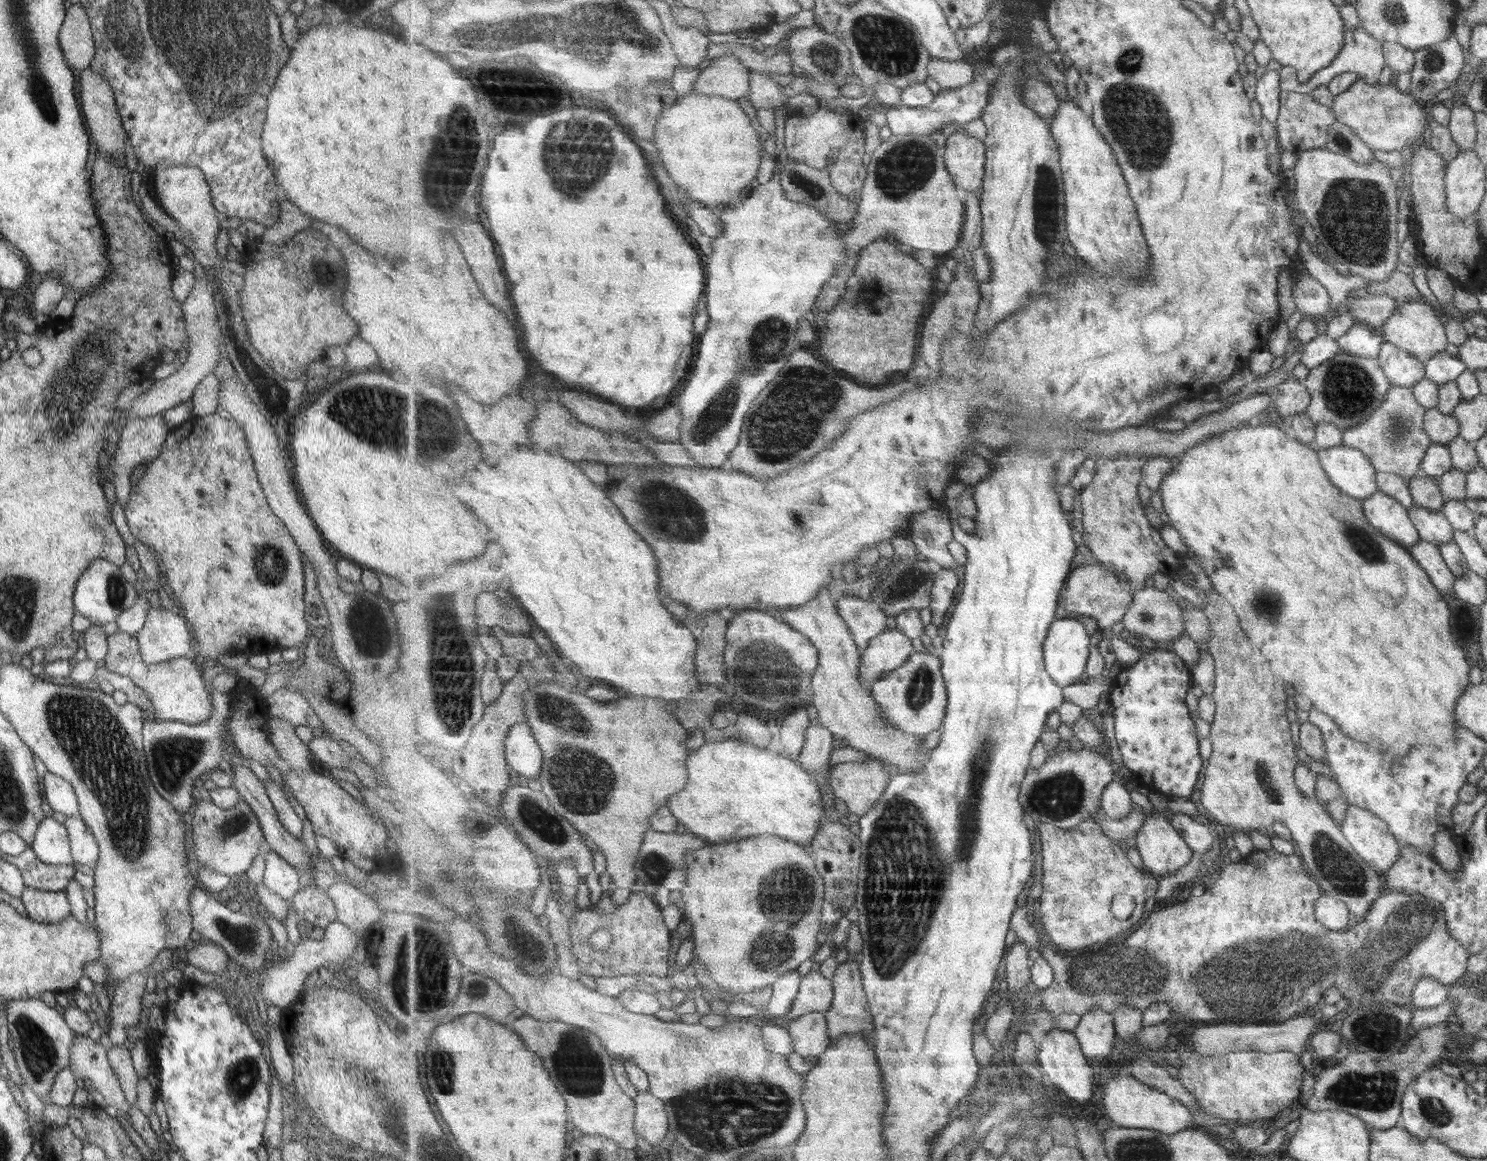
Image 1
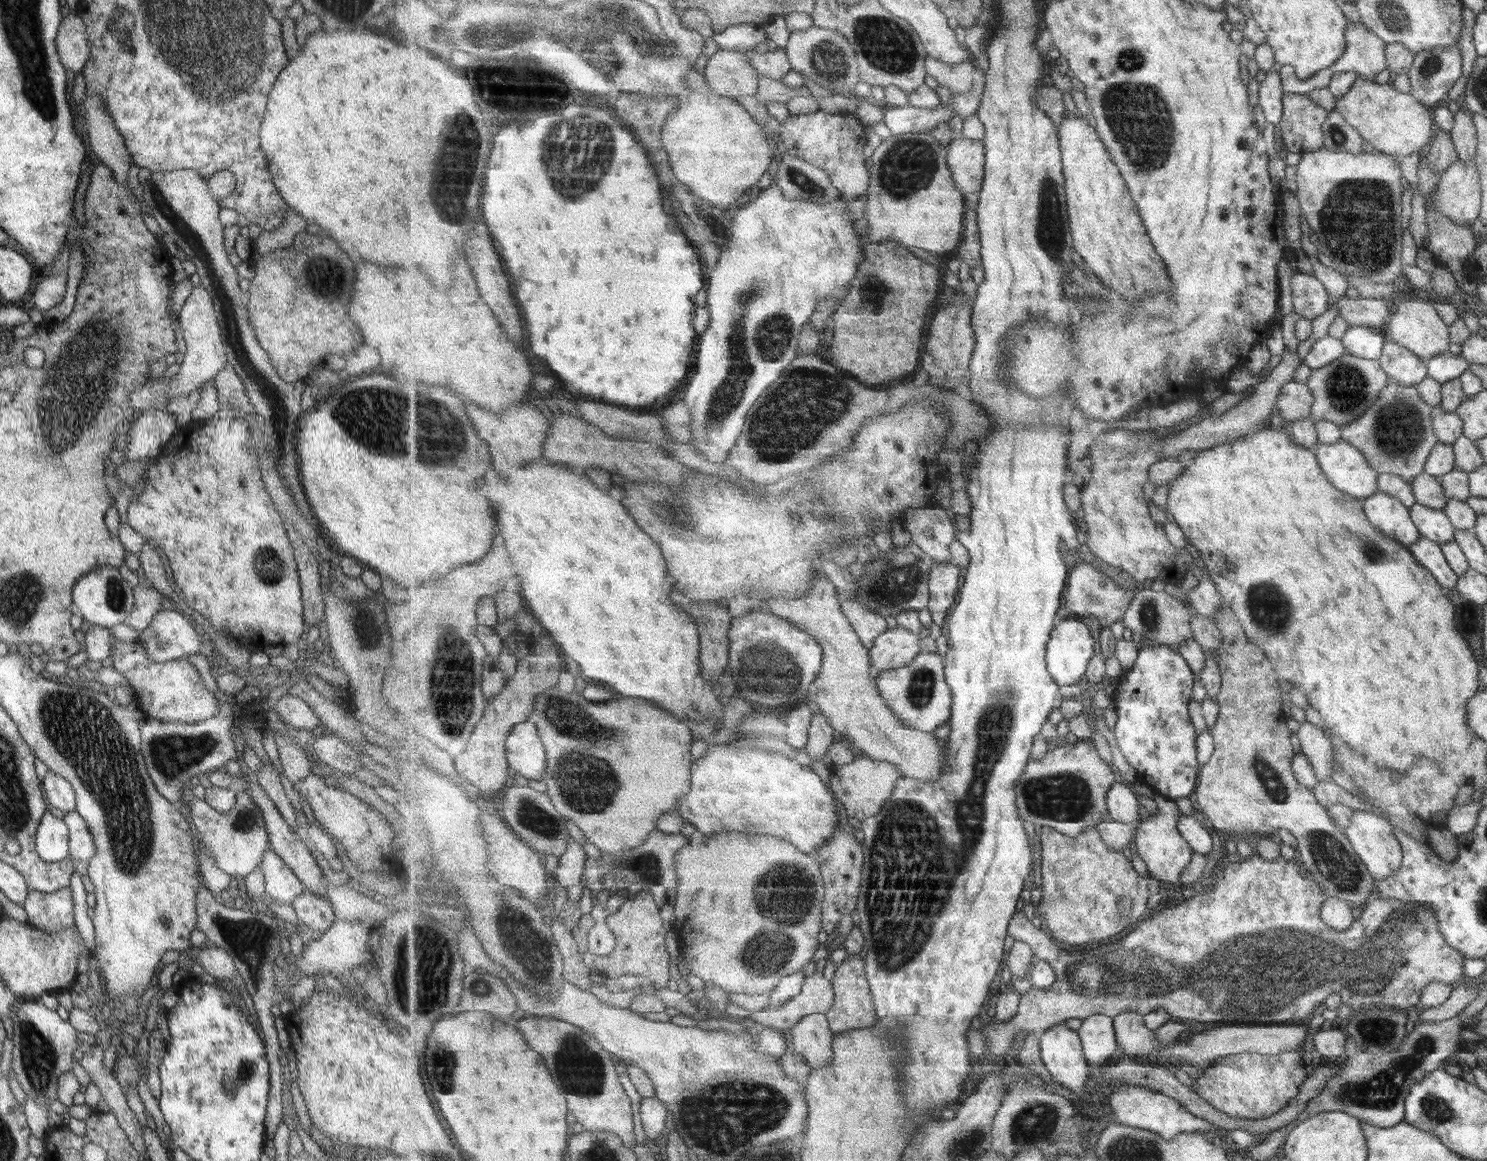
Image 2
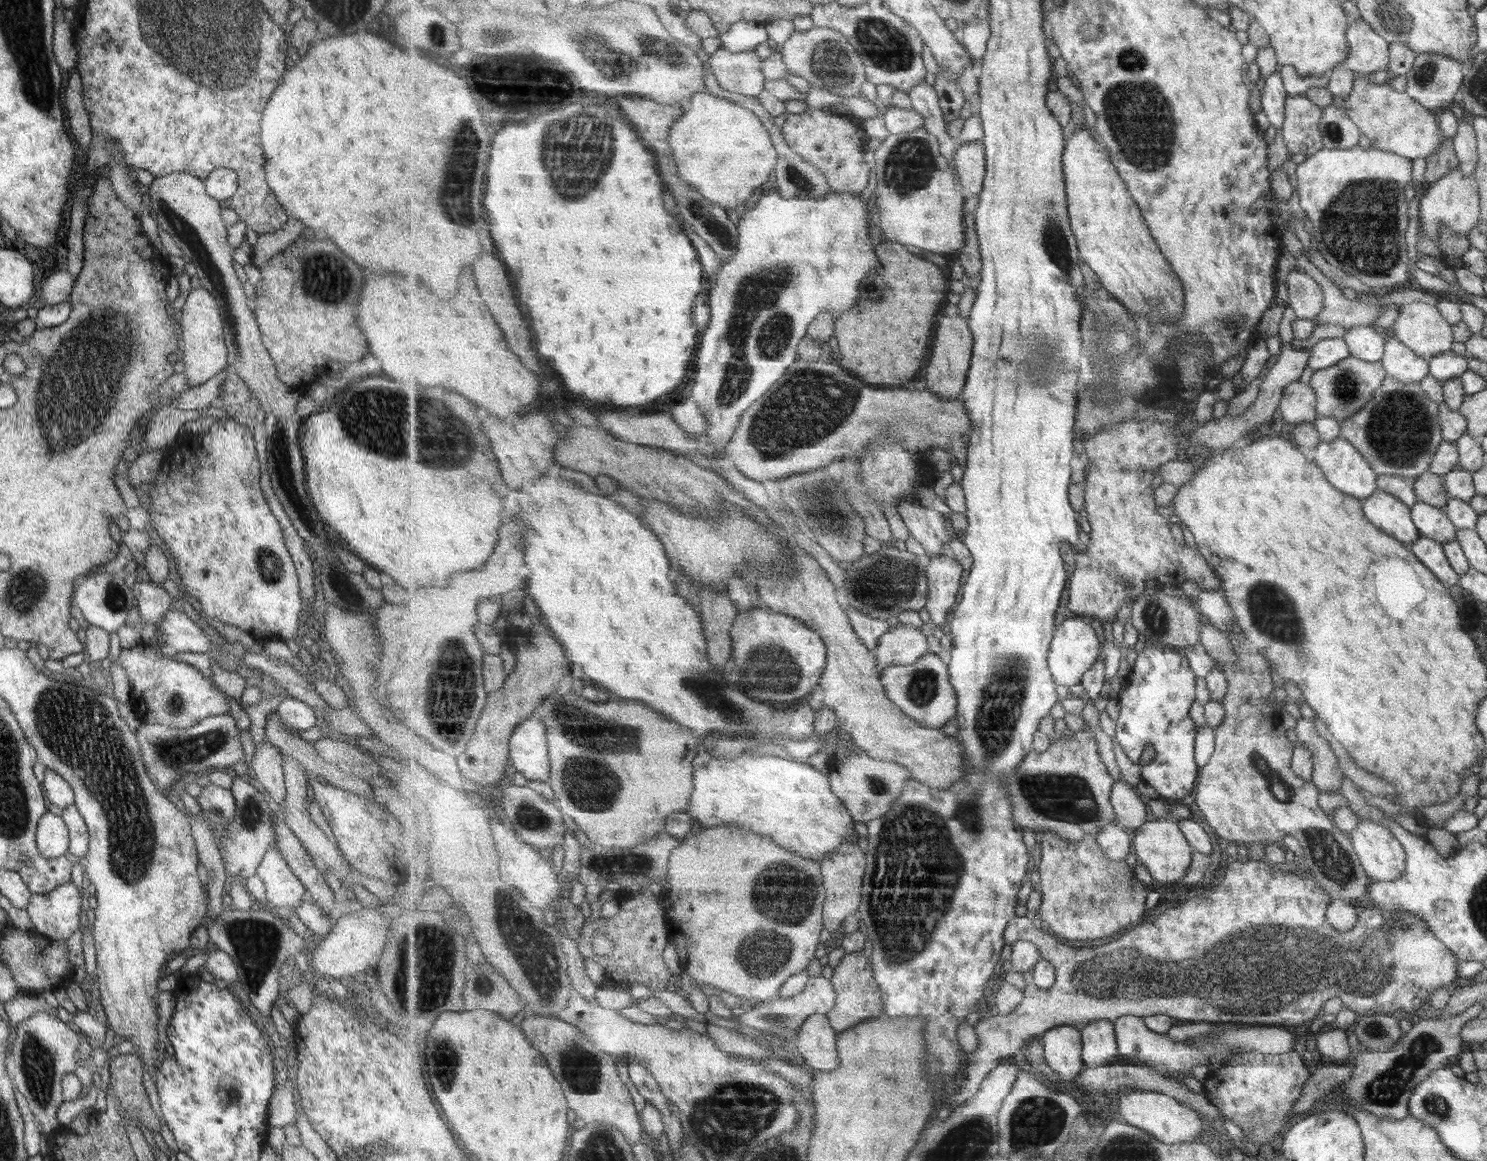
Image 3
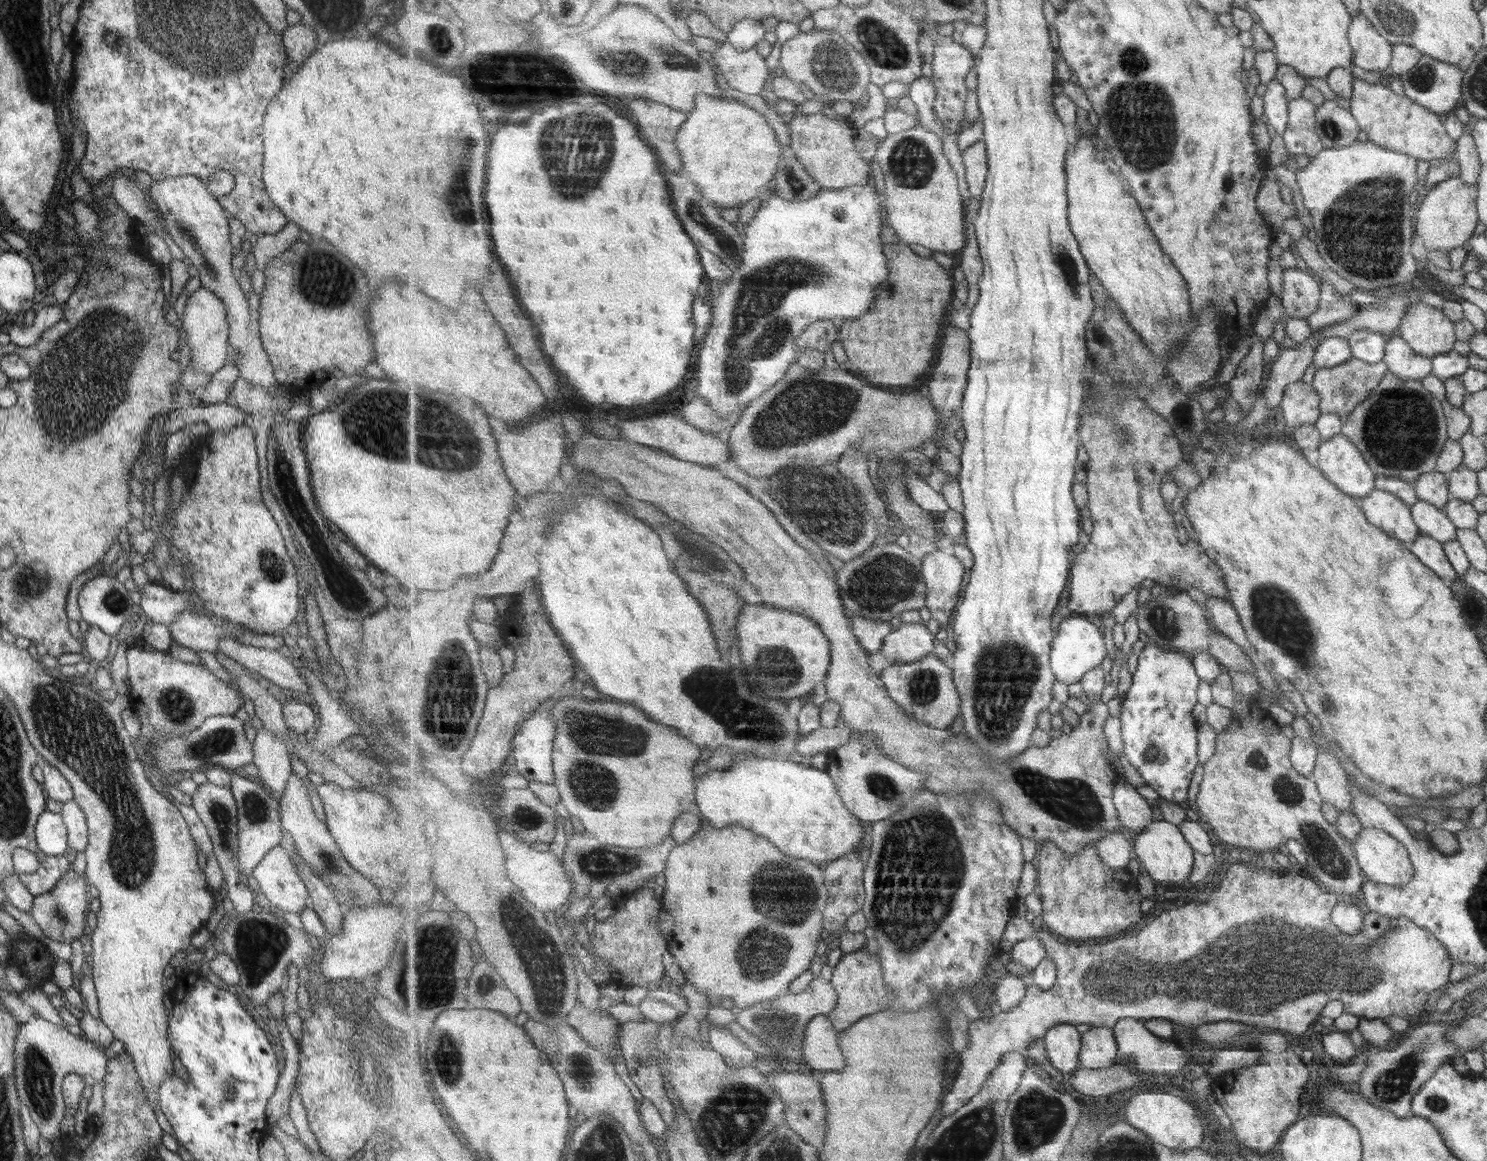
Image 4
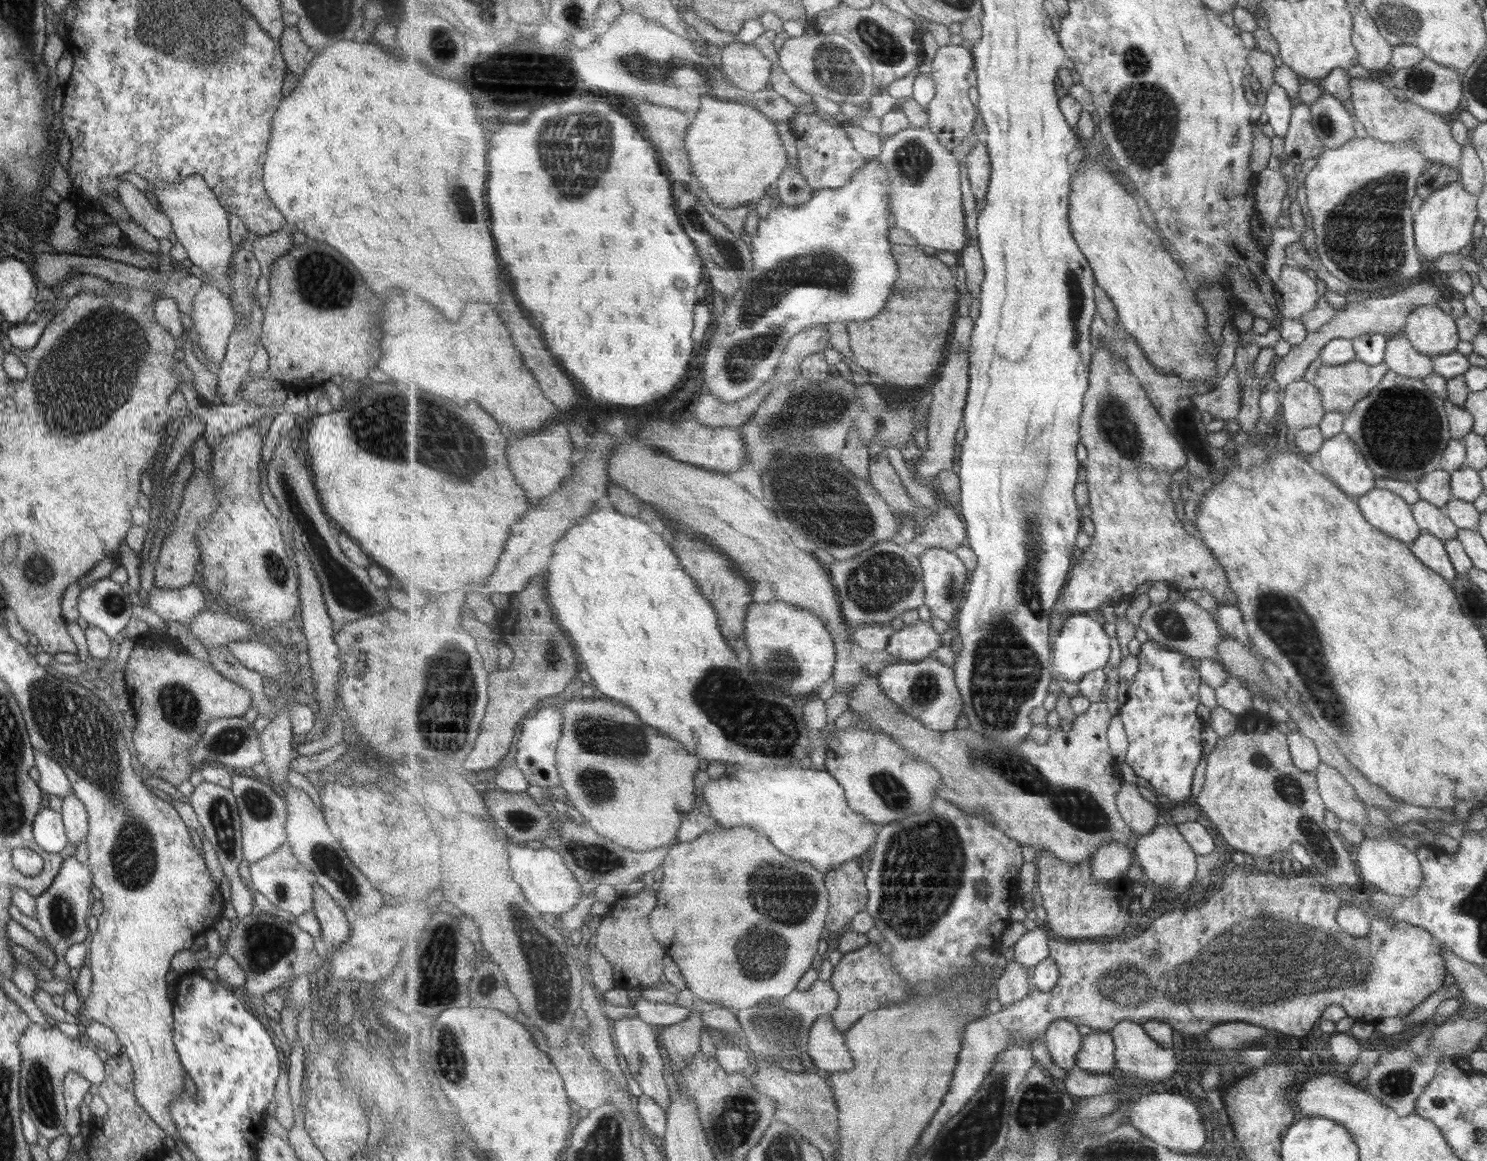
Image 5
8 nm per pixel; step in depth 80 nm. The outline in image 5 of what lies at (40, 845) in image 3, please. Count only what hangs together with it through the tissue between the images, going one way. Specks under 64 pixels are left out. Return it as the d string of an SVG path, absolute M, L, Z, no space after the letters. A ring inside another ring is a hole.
M39 808L33 818L32 837L45 852L57 854L63 850L68 840L60 813L52 809Z

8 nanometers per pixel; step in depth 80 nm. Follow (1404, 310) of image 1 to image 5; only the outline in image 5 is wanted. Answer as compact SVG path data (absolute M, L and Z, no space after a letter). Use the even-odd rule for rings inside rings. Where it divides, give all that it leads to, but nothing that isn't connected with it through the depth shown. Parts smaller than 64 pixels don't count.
M1435 304L1416 306L1407 315L1401 334L1413 349L1428 357L1447 354L1458 343L1452 316L1441 311Z

